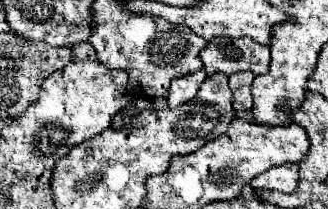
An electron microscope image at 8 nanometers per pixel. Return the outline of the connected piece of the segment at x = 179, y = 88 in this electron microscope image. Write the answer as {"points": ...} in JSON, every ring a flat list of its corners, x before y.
{"points":[[204,69,196,71,196,73,190,73,190,75,184,75,180,79,174,79,172,85,170,85,170,93,168,93,168,107,178,107,190,99,196,97,198,89,200,89,200,83,208,77,208,73]]}

